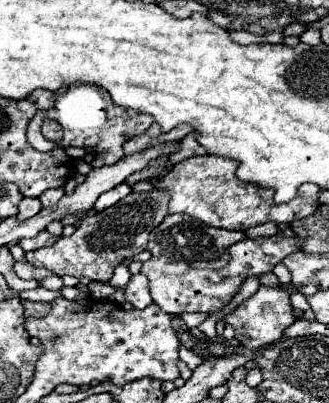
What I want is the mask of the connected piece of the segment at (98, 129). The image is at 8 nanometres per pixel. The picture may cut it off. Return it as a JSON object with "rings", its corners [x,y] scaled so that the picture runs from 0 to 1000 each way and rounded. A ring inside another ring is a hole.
{"rings":[[[258,208],[210,213],[210,223],[191,238],[179,238],[179,248],[167,253],[167,263],[155,273],[125,273],[100,288],[100,298],[88,303],[88,318],[82,318],[82,347],[119,377],[149,377],[167,367],[167,357],[125,333],[125,308],[137,293],[161,293],[191,313],[185,362],[264,367],[264,377],[277,377],[283,387],[301,387],[301,397],[313,392],[313,412],[343,407],[362,392],[374,392],[380,387],[374,357],[392,342],[435,333],[465,308],[465,293],[453,283],[368,268],[350,253],[337,253],[325,223],[307,223],[295,213],[258,213]]]}

